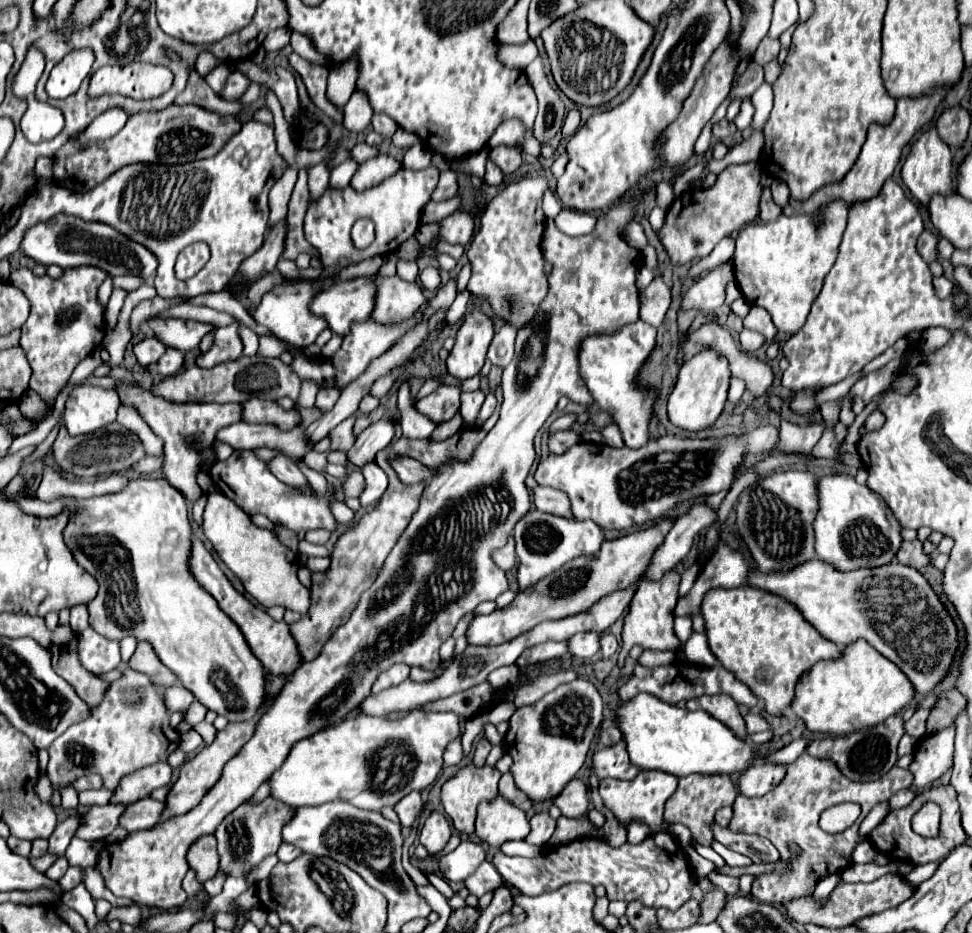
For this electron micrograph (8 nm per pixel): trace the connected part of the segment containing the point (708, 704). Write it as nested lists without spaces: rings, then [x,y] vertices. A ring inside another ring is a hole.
[[[701,696],[701,698],[688,701],[688,708],[691,711],[701,708],[713,714],[719,722],[725,722],[727,728],[735,732],[735,736],[739,736],[741,740],[747,740],[749,734],[745,728],[745,720],[739,712],[739,706],[729,696]]]

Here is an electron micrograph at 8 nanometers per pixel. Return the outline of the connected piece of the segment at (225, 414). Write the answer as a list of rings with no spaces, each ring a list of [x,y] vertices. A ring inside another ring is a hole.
[[[119,382],[119,396],[125,404],[133,406],[139,416],[151,426],[151,430],[163,440],[163,450],[165,450],[165,462],[163,462],[163,474],[167,478],[167,482],[171,486],[175,486],[191,504],[197,502],[205,492],[201,490],[201,486],[197,484],[197,472],[201,470],[203,464],[203,456],[201,454],[193,454],[193,450],[189,450],[191,446],[199,446],[199,448],[211,448],[215,434],[233,424],[239,422],[241,418],[241,404],[173,404],[167,402],[163,398],[157,398],[151,394],[151,390],[143,390],[139,386],[133,384],[125,384]]]

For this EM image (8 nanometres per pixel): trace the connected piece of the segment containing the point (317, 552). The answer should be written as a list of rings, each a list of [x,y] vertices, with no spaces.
[[[301,540],[299,542],[299,550],[307,556],[325,556],[325,558],[331,558],[331,552],[325,548],[325,546],[317,546],[317,544],[309,544],[307,540]]]

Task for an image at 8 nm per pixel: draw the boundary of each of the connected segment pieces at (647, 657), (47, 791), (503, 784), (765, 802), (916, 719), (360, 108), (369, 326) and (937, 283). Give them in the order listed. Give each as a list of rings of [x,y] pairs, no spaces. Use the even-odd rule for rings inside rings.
[[[645,650],[637,662],[639,664],[645,664],[647,668],[665,666],[665,664],[673,664],[675,662],[675,654],[673,652],[653,652],[653,650]]]
[[[47,774],[39,776],[39,780],[37,780],[37,796],[41,796],[41,800],[45,800],[49,804],[51,794],[53,794],[53,788],[49,784],[49,776]]]
[[[507,772],[507,774],[503,774],[501,776],[501,780],[499,780],[499,794],[503,794],[511,804],[517,804],[517,808],[521,808],[521,810],[531,810],[533,808],[533,804],[531,804],[531,800],[515,786],[515,782],[513,782],[513,776]]]
[[[801,754],[799,760],[789,764],[787,776],[783,778],[783,782],[769,794],[761,798],[747,798],[739,794],[733,804],[733,818],[729,822],[731,832],[749,832],[749,834],[759,834],[771,840],[771,844],[779,850],[779,862],[789,862],[787,842],[795,842],[803,850],[799,860],[791,860],[785,872],[767,872],[767,874],[755,876],[751,886],[751,896],[759,902],[777,900],[777,906],[785,906],[791,900],[811,896],[819,880],[831,874],[841,874],[845,868],[851,866],[851,854],[855,846],[861,842],[859,824],[869,814],[869,810],[875,804],[889,800],[899,790],[909,788],[911,784],[913,784],[913,774],[897,766],[889,774],[885,774],[883,780],[851,782],[837,770],[837,766],[831,760],[819,760],[809,754]],[[817,796],[821,796],[819,798],[821,806],[817,806]],[[841,802],[861,804],[861,818],[855,822],[855,826],[847,828],[841,834],[833,836],[823,832],[817,824],[821,812]],[[777,880],[781,880],[781,884],[777,884]]]
[[[932,708],[916,710],[911,719],[906,721],[906,733],[917,739],[921,737],[926,729],[920,732],[919,726],[926,726],[926,722],[931,710]]]
[[[355,90],[353,96],[349,98],[349,102],[345,104],[343,114],[345,114],[343,126],[345,126],[347,130],[361,132],[365,126],[369,126],[371,116],[373,116],[373,110],[369,108],[369,100],[367,100],[365,92]]]
[[[425,306],[415,314],[415,318],[411,318],[411,320],[399,324],[399,326],[395,326],[395,324],[391,324],[391,326],[381,326],[381,324],[377,324],[375,320],[353,324],[353,326],[351,326],[351,334],[347,334],[345,340],[343,340],[341,350],[335,352],[335,354],[327,360],[327,364],[331,364],[331,370],[327,370],[327,376],[323,376],[321,370],[311,368],[311,360],[299,358],[299,356],[293,358],[291,368],[293,368],[293,372],[295,372],[301,380],[311,380],[311,382],[315,382],[319,388],[337,388],[337,390],[341,390],[341,388],[345,388],[351,380],[355,380],[359,374],[363,374],[371,360],[379,358],[379,356],[381,356],[391,344],[395,344],[415,322],[419,322],[423,310],[425,310]]]
[[[945,276],[933,278],[933,286],[935,286],[935,294],[937,294],[939,298],[949,298],[949,296],[951,296],[953,282],[951,282],[951,280],[947,280]]]

